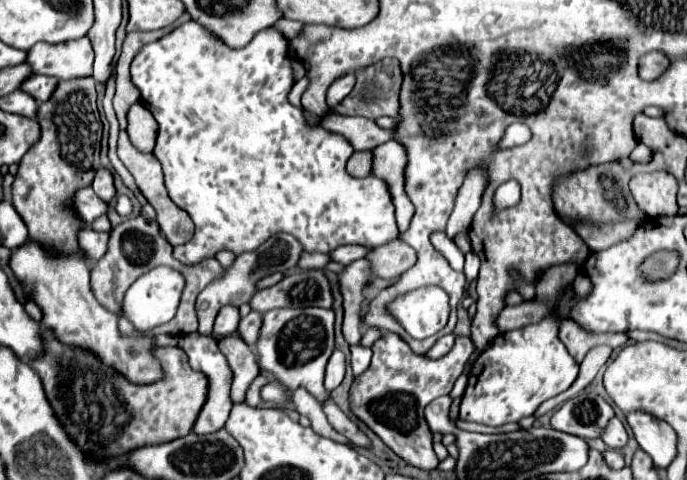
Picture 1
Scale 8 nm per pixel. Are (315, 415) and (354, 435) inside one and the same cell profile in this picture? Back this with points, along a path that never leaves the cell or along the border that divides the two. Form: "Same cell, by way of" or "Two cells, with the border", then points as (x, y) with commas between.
Two cells, with the border (321, 402), (323, 413), (327, 416), (331, 427), (341, 435), (344, 435), (344, 438), (350, 441), (350, 445)

